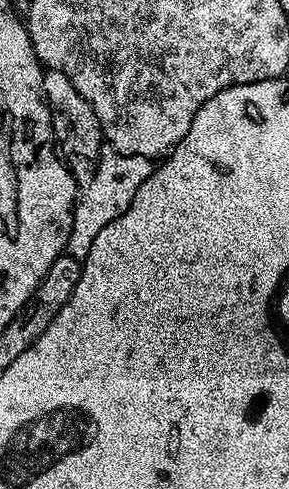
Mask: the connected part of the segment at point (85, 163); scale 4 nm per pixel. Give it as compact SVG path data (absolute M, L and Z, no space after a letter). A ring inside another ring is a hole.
M55 69L43 72L42 93L46 96L46 105L50 109L56 148L66 163L66 169L74 176L75 185L81 187L92 183L98 166L98 154L104 148L102 128L100 119L96 119L96 111L92 111L88 99L84 99L84 95L80 95L80 91L72 87L72 79Z

